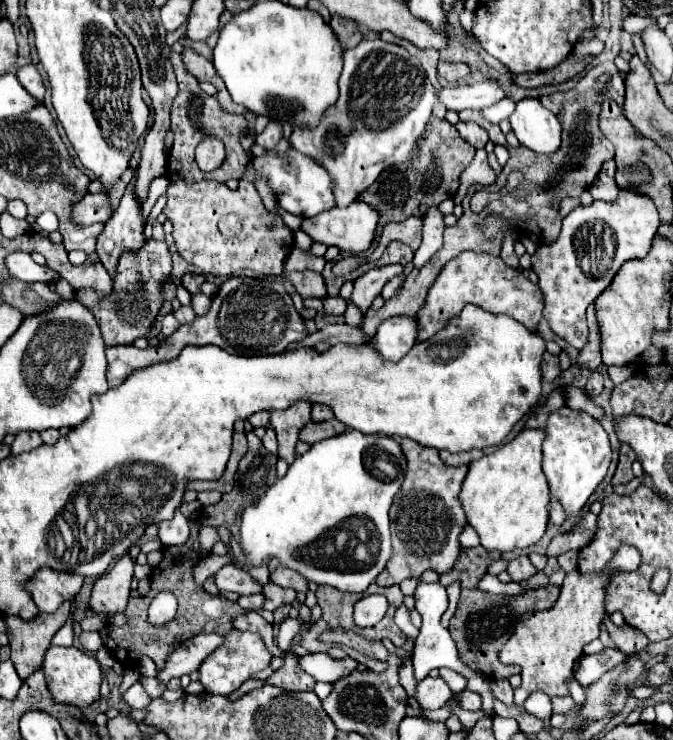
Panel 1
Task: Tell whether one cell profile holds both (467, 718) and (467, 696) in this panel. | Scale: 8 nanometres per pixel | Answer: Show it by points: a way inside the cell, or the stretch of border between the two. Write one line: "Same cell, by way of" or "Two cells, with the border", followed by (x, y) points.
Two cells, with the border (461, 707), (469, 711), (483, 710)

